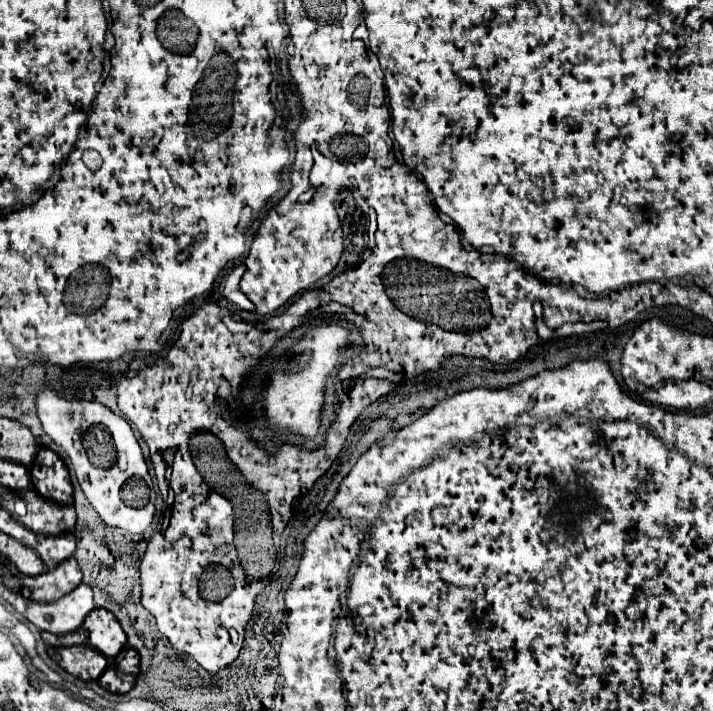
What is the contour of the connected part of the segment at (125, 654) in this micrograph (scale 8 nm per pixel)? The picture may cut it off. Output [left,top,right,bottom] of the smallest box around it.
[99,646,139,694]

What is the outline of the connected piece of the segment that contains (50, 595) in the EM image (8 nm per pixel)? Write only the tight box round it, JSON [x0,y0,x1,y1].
[23,556,81,602]

